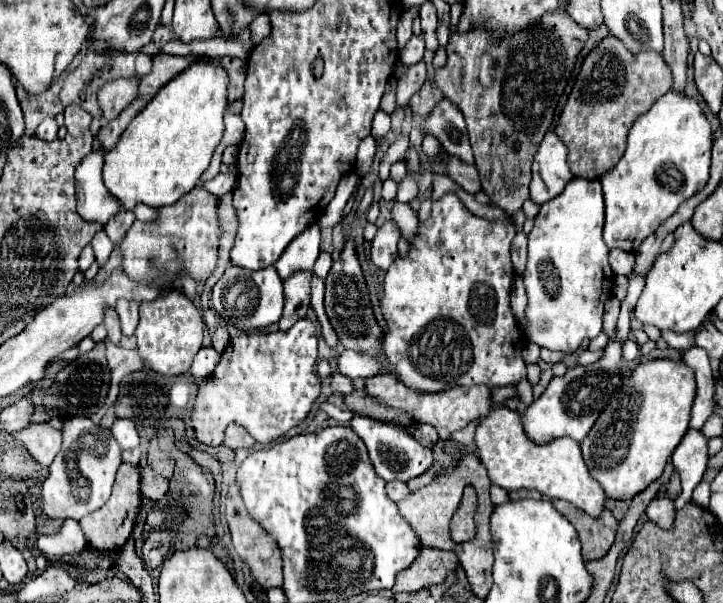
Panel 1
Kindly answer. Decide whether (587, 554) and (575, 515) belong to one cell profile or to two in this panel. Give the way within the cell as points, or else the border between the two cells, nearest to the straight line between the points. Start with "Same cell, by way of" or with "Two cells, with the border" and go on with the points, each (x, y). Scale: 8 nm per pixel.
Same cell, by way of (586, 550)

